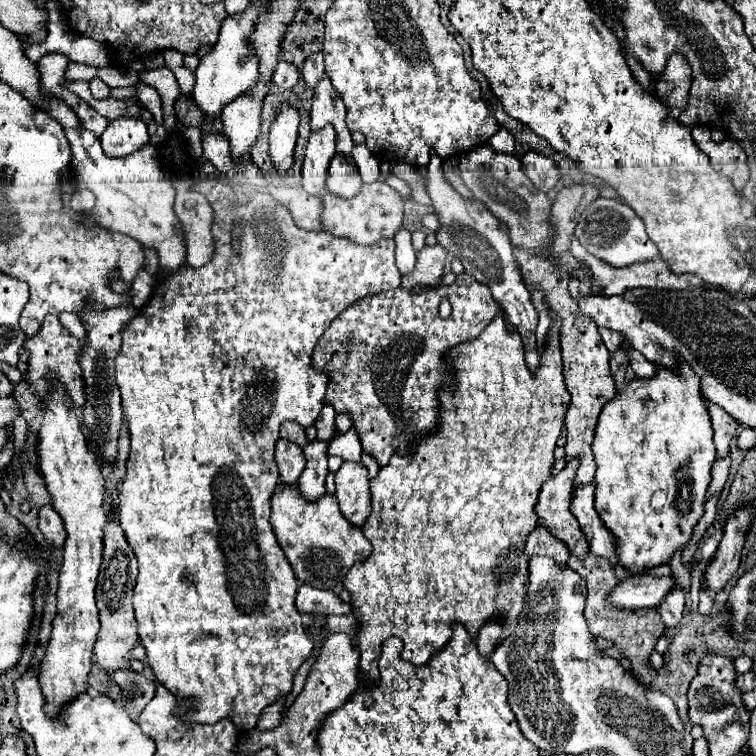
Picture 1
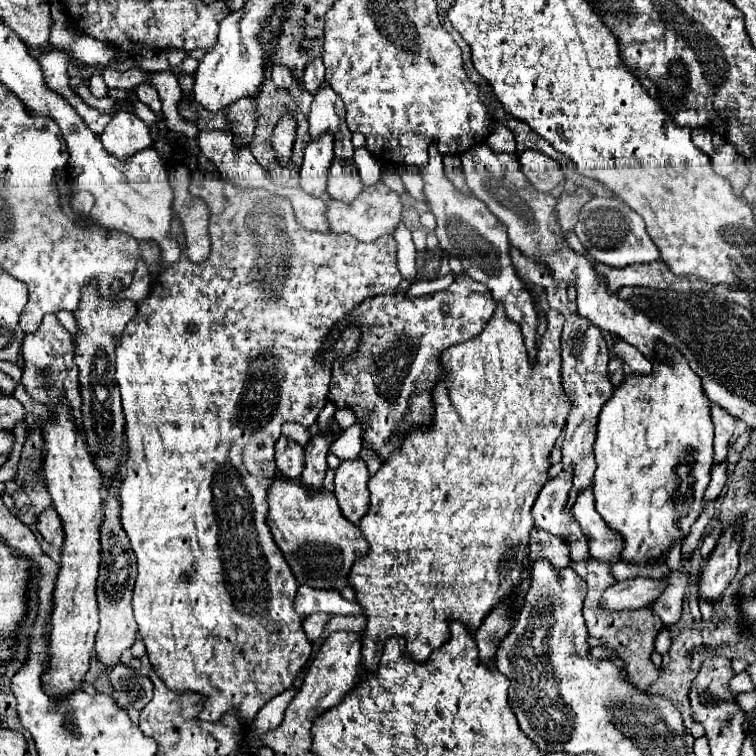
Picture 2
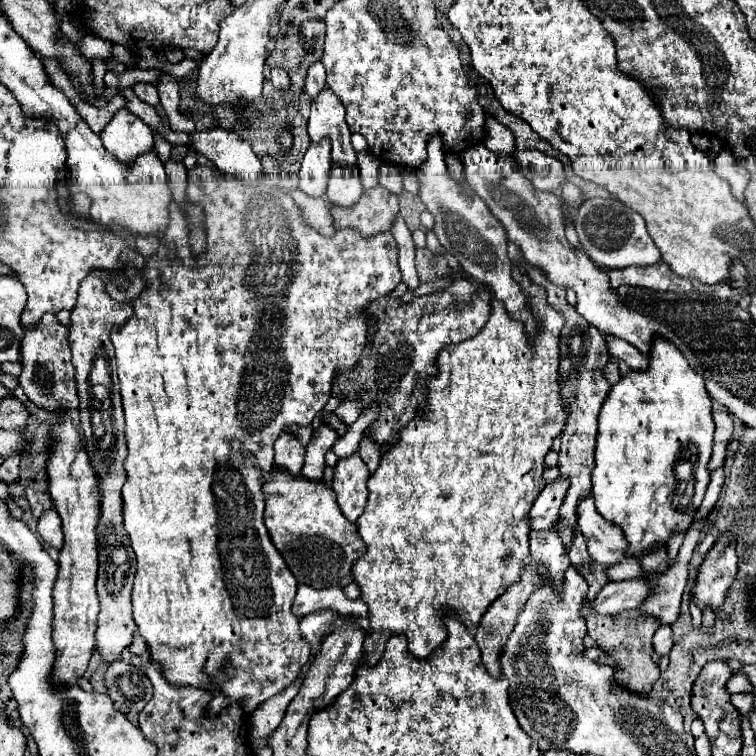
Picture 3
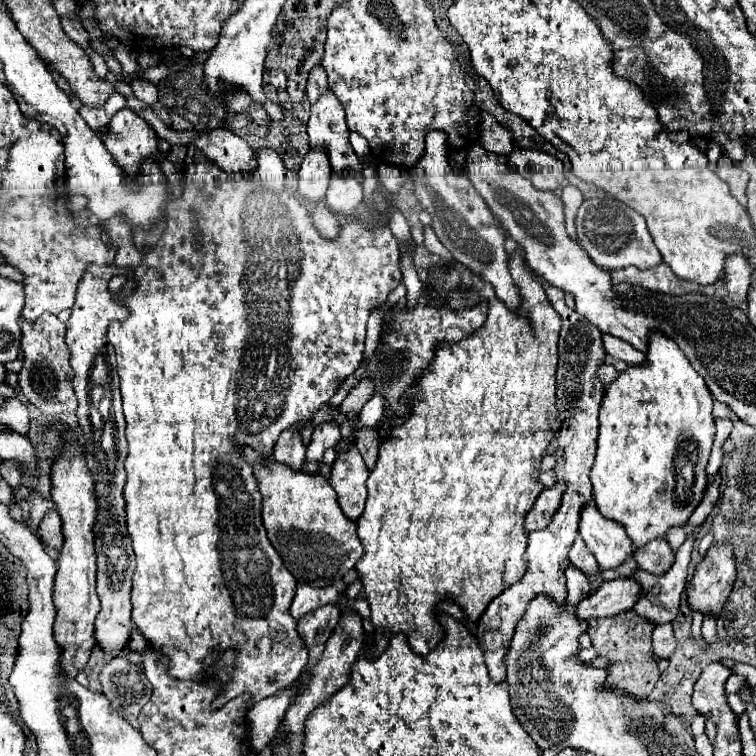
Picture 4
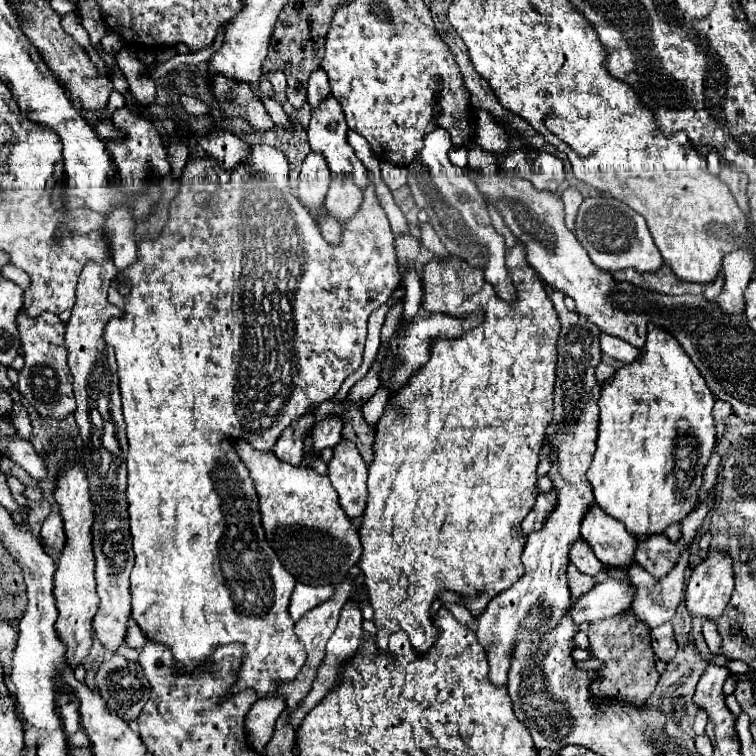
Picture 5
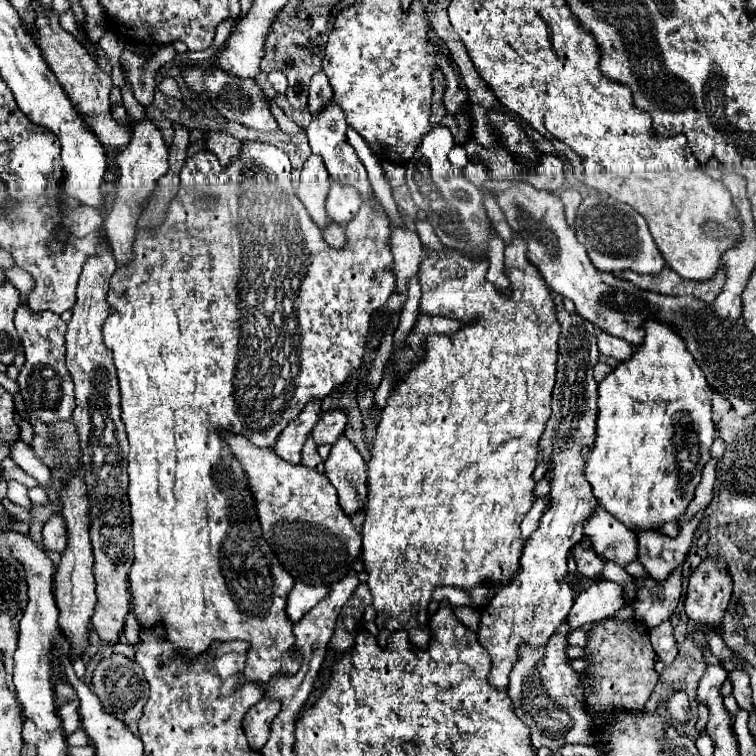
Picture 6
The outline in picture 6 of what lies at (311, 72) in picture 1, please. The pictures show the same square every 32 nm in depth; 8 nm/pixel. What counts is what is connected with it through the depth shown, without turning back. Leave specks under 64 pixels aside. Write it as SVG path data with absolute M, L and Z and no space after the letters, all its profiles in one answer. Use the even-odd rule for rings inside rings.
M318 72L316 76L312 76L312 82L310 82L310 96L308 96L310 114L318 116L332 100L334 100L334 92L330 82L324 76L324 72Z

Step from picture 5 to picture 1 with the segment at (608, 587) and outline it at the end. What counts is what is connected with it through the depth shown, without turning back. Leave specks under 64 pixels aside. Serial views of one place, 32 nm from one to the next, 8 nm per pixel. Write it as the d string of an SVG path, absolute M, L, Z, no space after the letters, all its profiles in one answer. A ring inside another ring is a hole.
M630 576L608 592L606 602L610 606L630 610L654 608L666 596L672 584L672 576Z

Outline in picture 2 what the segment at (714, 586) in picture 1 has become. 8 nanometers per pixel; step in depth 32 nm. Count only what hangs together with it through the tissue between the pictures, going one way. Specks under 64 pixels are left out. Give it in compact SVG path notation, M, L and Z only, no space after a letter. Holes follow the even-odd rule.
M726 528L726 534L720 536L712 554L704 560L698 580L698 600L708 600L718 604L724 590L736 576L738 570L738 546L740 536L738 528Z

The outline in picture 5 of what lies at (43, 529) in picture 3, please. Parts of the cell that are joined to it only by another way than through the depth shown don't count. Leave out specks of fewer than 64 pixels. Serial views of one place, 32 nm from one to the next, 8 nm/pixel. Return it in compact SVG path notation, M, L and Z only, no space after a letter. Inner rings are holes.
M52 512L44 524L42 524L42 542L44 546L56 550L56 552L62 552L64 544L66 544L66 534L64 534L64 522L62 522L62 516L58 512Z

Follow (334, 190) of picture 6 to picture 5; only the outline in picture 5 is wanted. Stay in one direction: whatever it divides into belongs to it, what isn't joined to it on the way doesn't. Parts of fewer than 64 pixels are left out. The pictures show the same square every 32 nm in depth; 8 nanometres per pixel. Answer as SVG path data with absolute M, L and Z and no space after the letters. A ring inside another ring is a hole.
M332 180L328 196L326 196L326 212L336 218L338 222L350 220L362 204L362 192L354 184L348 184L348 180Z

